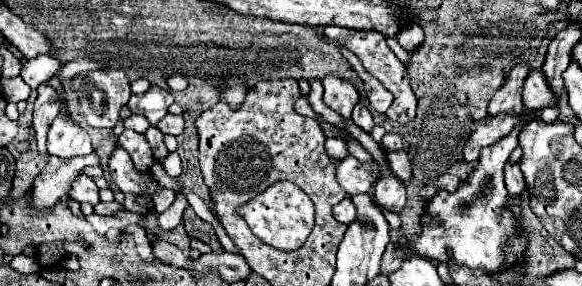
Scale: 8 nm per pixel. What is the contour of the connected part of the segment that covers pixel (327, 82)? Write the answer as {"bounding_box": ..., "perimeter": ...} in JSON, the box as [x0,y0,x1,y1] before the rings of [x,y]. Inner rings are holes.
{"bounding_box":[323,74,359,118],"perimeter":[[[327,74],[323,78],[323,86],[325,86],[325,94],[323,94],[323,102],[335,110],[337,114],[341,114],[343,118],[351,116],[353,106],[359,100],[359,94],[355,90],[355,86],[335,74]]]}

